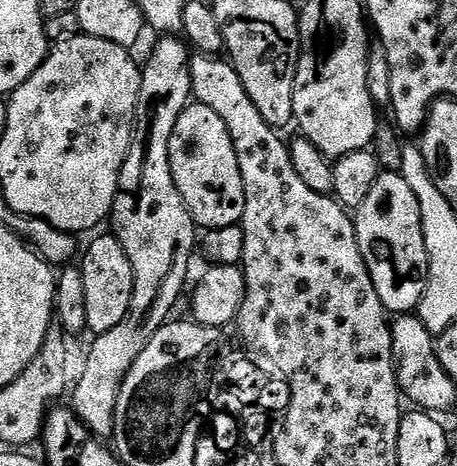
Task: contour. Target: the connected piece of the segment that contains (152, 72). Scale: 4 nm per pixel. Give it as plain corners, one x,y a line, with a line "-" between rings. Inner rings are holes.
161,35
156,38
149,58
141,65
141,86
135,107
133,120
133,134
131,147
127,151
127,159
119,175
117,198
113,204
111,222
112,232
117,242
127,251
127,259
131,263
133,272
133,290
131,291
131,307
127,307
127,315
111,327
111,331
96,334
92,338
93,346
85,357
85,366
81,369
81,378
76,381
71,389
73,402
71,408
78,419
85,424
85,428
97,439
109,439
113,435
115,423
115,403
119,399
119,391
127,371
139,359
143,347
151,343
151,339
170,320
173,308
181,297
181,288
185,285
185,276
189,273
189,256
195,253
195,226
179,191
175,187
175,179
171,175
171,159
169,158
169,144
171,135
175,131
175,119
179,119
181,112
191,103
193,88
191,87
191,60
186,44
177,35

